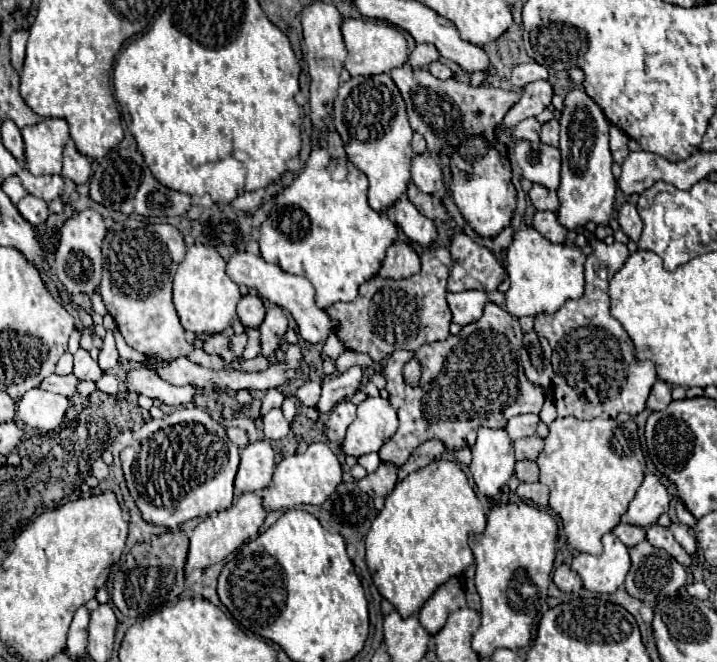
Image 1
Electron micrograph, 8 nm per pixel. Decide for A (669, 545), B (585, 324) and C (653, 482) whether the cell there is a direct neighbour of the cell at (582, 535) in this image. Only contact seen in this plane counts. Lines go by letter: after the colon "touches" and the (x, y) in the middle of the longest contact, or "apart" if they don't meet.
A: apart
B: touches (586, 419)
C: touches (632, 499)

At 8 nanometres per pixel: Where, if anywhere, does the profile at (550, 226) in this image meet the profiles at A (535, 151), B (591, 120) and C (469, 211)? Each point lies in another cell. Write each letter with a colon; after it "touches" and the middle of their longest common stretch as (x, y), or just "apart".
A: apart
B: touches (561, 222)
C: apart

